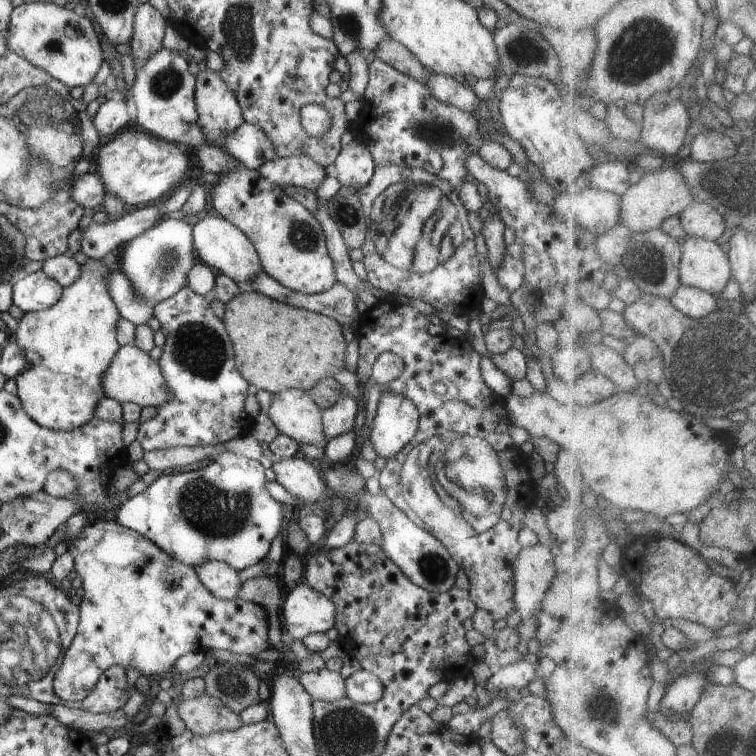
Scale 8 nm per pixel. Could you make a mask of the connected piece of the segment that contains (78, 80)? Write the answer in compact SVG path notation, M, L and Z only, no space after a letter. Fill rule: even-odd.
M34 1L13 8L6 36L9 52L16 53L45 70L75 93L92 82L104 61L100 47L101 38L94 31L90 19L80 10L69 10L56 3Z

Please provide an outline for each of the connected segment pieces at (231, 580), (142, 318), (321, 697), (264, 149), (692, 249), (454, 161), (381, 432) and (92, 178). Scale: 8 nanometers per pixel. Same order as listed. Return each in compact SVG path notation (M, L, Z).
M210 561L194 567L202 586L216 598L232 600L241 588L238 571L220 561Z
M122 271L108 273L105 280L116 308L126 320L138 326L146 324L148 319L156 316L156 309L134 292L130 280L122 274Z
M322 667L298 674L298 677L300 684L314 701L333 701L346 698L345 679L342 678L340 672Z
M243 121L231 133L223 135L225 152L249 169L258 170L265 162L277 157L272 139L257 126Z
M689 236L683 240L681 281L716 296L726 292L734 280L733 264L728 250L719 241Z
M376 57L374 61L368 65L369 68L369 81L365 90L365 93L360 99L362 102L362 109L357 119L350 123L350 129L353 132L354 138L362 141L370 149L373 161L376 165L380 166L384 163L389 163L390 165L396 165L399 167L408 167L411 169L422 169L430 174L436 175L438 178L449 182L451 186L458 186L462 182L466 182L464 178L468 176L468 169L466 166L466 160L472 153L478 153L481 143L485 139L481 130L479 129L479 122L477 118L472 113L464 112L455 106L449 105L448 103L442 102L437 99L430 90L430 87L421 82L416 82L416 79L410 78L408 75L402 74L396 67L393 67L387 62L381 61L380 58Z
M383 389L369 438L375 454L386 459L398 454L419 431L416 405L403 394Z
M96 172L82 173L71 186L70 196L75 203L84 208L102 209L105 185Z

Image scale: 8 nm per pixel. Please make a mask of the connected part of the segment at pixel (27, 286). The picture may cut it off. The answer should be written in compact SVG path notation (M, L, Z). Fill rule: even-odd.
M42 270L22 275L12 285L13 304L24 313L39 312L51 307L64 292L63 286Z

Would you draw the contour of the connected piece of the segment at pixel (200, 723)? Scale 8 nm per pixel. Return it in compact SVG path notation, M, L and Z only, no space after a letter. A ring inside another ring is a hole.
M204 694L195 699L183 698L178 714L187 730L195 735L235 731L243 725L241 716L222 704L219 698Z

